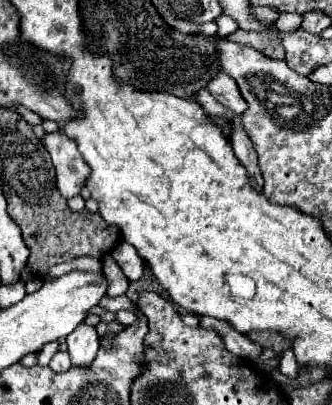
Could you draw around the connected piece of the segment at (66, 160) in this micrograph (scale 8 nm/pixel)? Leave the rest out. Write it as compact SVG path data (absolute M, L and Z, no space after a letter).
M46 132L42 138L42 144L52 156L60 194L64 198L78 196L90 170L88 170L86 162L82 160L76 144L70 138L60 136L58 132Z

